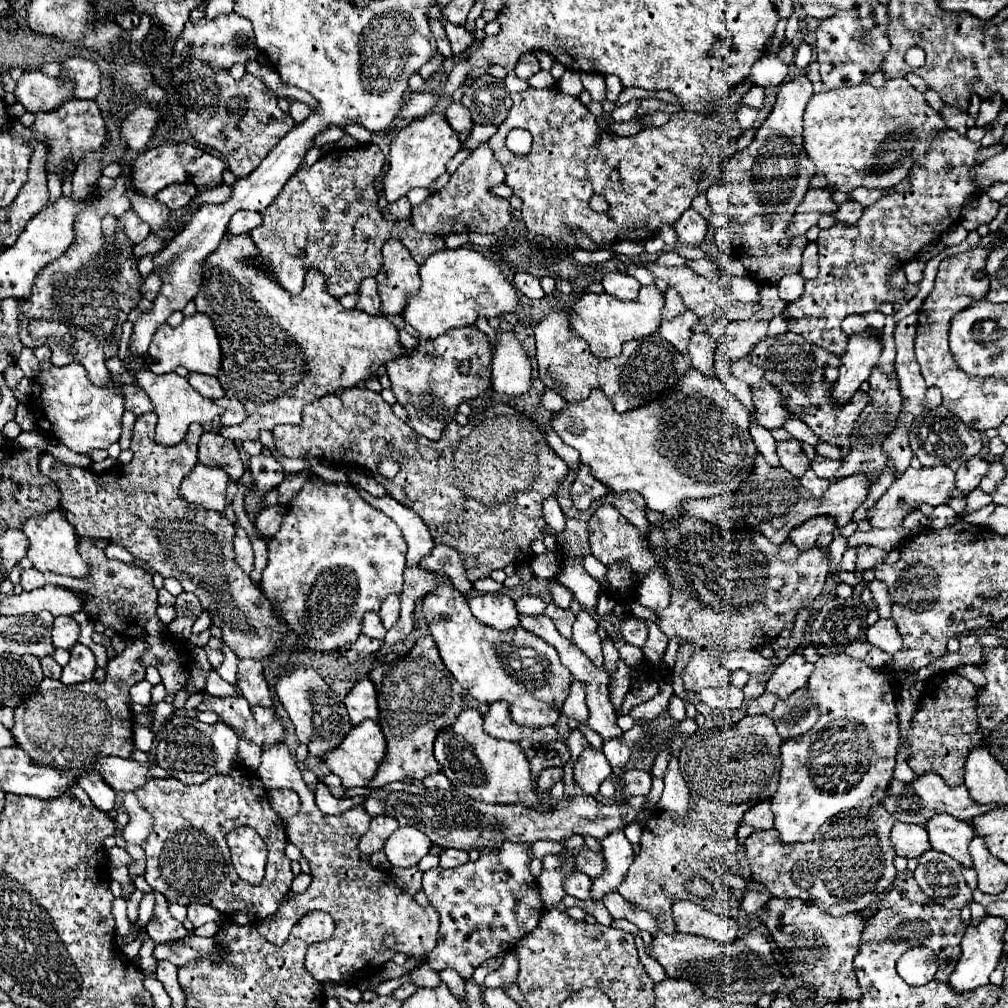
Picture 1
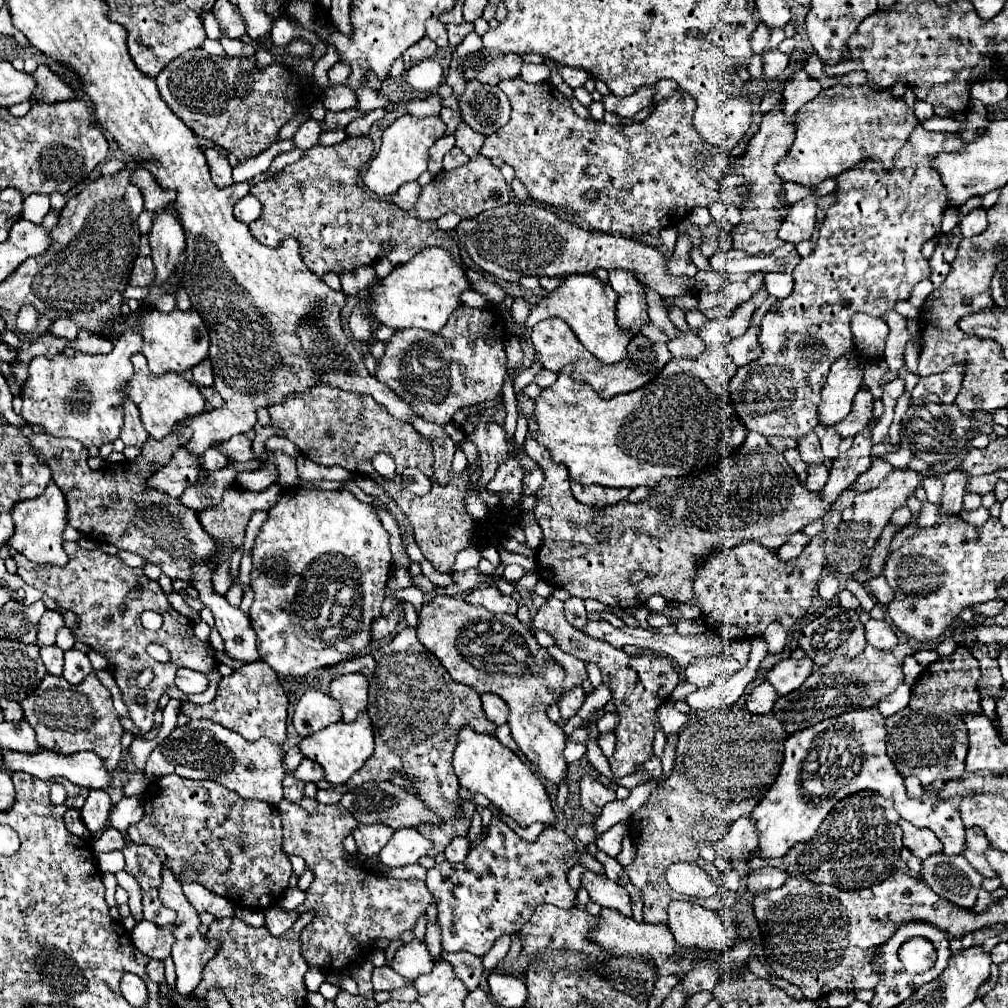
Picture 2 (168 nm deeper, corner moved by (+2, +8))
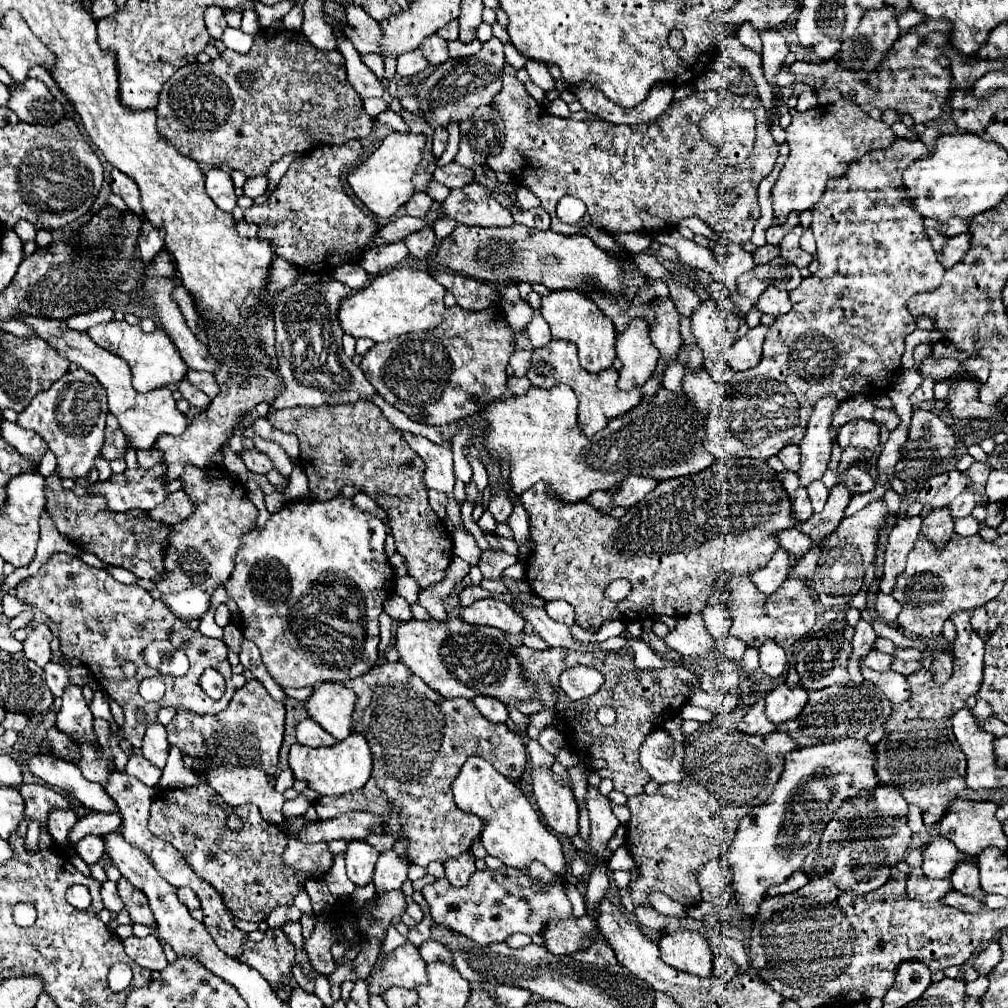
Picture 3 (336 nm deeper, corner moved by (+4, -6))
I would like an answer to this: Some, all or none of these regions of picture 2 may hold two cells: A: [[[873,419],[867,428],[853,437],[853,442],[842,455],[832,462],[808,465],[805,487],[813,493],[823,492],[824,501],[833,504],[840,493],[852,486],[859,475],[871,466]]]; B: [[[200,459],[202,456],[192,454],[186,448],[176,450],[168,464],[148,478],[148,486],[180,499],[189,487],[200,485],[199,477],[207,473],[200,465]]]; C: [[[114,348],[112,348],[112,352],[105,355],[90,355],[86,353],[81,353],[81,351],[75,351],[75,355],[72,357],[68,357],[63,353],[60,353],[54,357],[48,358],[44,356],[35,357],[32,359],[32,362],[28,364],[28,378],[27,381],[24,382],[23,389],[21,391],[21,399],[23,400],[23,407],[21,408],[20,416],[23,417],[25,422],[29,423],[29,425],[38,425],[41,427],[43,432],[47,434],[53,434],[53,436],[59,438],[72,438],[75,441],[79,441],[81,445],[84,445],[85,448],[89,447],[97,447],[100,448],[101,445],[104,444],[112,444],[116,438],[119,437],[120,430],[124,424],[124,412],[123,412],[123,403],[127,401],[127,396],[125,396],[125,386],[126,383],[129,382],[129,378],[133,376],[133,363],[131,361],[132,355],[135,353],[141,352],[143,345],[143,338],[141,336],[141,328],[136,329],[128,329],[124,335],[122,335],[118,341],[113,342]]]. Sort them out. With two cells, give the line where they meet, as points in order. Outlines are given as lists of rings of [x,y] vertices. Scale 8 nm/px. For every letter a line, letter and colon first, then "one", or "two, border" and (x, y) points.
A: two, border (828, 463), (828, 477), (822, 489), (823, 491)
B: one
C: one

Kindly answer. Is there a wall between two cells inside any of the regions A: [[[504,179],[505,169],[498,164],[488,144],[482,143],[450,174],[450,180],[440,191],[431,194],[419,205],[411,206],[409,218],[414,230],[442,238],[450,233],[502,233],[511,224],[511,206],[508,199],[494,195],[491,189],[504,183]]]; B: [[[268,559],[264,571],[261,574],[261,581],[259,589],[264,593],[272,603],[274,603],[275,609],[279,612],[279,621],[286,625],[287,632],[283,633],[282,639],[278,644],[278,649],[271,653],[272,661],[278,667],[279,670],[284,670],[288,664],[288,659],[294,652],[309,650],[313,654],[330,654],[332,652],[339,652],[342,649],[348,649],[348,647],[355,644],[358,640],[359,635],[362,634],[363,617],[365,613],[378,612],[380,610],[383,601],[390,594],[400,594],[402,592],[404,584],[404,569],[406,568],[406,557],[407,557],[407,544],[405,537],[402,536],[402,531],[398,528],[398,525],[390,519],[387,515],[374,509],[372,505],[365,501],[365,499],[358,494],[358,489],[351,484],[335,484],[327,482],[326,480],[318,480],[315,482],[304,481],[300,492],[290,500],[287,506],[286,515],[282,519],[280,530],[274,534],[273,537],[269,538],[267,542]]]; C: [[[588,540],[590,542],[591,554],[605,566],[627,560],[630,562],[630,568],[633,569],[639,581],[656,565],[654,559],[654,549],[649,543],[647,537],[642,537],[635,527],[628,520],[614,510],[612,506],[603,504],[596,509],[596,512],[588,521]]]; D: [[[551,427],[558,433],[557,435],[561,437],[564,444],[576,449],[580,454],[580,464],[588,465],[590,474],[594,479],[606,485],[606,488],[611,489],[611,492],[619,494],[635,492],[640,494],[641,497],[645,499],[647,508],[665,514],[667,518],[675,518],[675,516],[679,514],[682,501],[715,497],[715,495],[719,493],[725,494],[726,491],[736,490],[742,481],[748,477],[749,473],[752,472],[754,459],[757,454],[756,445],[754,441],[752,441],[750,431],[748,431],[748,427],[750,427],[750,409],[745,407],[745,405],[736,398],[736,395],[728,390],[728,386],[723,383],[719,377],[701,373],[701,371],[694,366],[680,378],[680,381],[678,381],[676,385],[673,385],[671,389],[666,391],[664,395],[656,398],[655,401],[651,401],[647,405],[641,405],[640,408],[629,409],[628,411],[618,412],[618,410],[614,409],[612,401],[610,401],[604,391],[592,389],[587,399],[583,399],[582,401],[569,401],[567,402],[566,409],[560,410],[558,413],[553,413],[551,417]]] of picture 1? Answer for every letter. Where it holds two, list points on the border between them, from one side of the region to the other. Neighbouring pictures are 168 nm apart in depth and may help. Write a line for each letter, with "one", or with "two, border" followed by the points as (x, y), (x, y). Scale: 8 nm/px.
A: one
B: one
C: one
D: one

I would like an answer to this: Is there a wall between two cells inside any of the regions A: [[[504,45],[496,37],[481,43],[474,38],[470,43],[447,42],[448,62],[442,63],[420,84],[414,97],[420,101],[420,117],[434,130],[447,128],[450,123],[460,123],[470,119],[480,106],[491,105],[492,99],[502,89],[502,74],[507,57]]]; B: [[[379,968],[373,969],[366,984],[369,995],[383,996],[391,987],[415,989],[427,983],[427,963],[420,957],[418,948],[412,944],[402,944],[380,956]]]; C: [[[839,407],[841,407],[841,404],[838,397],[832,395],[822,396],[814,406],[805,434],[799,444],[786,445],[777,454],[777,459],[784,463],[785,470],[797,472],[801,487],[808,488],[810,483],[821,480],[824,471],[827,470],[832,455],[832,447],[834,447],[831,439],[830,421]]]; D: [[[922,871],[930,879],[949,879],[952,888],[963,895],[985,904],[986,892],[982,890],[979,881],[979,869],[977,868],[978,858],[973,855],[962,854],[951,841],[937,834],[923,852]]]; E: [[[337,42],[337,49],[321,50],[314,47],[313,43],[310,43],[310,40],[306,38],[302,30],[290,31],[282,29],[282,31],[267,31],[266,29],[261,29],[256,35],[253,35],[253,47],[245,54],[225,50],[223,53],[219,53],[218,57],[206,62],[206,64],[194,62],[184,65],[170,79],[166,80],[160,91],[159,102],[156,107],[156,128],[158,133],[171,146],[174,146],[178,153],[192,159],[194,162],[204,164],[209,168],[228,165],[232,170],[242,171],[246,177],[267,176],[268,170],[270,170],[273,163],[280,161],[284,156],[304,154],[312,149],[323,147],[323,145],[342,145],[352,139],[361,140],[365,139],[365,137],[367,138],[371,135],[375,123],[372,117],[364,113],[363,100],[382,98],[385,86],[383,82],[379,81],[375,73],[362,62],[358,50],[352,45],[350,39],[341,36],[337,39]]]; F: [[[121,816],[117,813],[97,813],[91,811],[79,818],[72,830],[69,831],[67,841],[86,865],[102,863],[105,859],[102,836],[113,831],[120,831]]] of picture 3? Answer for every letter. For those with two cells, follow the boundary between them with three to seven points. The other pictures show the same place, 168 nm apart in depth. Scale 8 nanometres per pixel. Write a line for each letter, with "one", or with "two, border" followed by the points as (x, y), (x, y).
A: two, border (483, 43), (470, 56), (449, 58)
B: one
C: two, border (799, 444), (799, 458), (797, 471)
D: two, border (976, 866), (973, 863), (960, 862), (950, 873), (950, 877)
E: two, border (338, 48), (344, 60), (346, 78), (357, 94), (363, 99)
F: two, border (101, 836), (93, 834), (84, 836), (74, 847)

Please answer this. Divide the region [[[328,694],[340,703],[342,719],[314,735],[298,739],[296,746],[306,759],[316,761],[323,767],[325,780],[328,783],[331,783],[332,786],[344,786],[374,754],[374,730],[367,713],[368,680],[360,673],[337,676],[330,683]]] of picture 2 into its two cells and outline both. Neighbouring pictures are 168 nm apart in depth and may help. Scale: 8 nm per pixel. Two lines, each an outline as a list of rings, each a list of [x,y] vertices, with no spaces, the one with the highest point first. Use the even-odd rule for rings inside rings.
[[[360,673],[337,676],[330,683],[328,694],[341,705],[341,721],[350,723],[356,719],[358,713],[367,710],[368,680]]]
[[[367,710],[361,711],[354,721],[345,723],[340,720],[338,723],[328,725],[314,735],[298,739],[296,746],[306,759],[316,761],[323,767],[328,783],[332,786],[344,786],[374,754],[375,737],[370,716]]]

